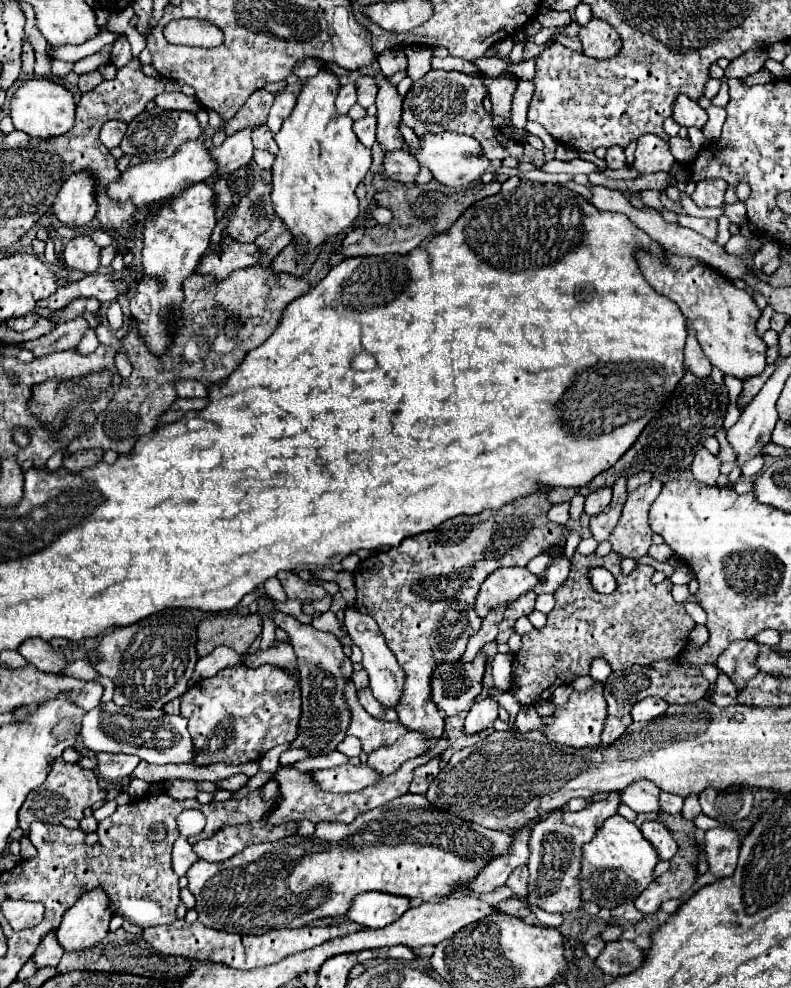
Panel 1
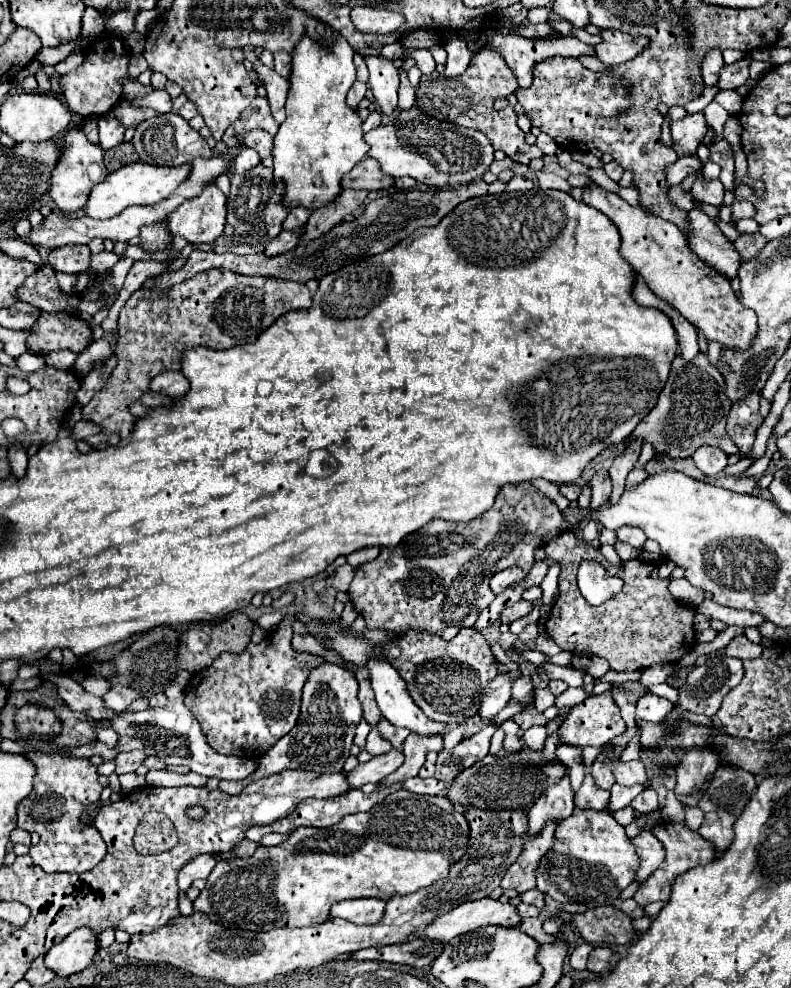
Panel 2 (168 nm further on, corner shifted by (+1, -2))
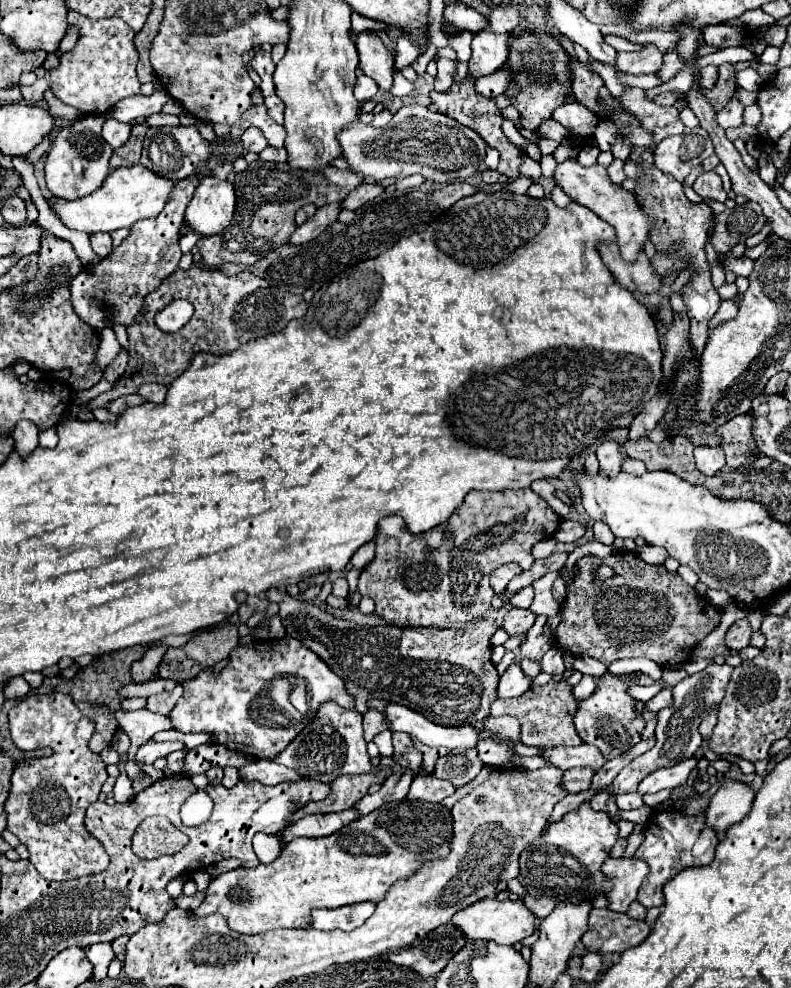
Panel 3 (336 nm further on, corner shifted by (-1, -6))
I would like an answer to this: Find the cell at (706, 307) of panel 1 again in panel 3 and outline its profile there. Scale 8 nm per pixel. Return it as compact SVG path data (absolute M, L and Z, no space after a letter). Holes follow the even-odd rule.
M572 159L558 163L556 171L554 171L554 183L558 187L562 187L562 191L572 201L588 207L600 219L604 219L608 225L612 225L616 231L616 237L618 237L622 257L628 263L636 259L638 249L644 247L644 243L650 239L650 227L654 225L654 221L642 211L642 205L636 201L636 197L632 193L624 191L622 187L614 187L610 183L610 179L606 179L606 169L602 165L596 163L592 167L582 167L578 161L572 161Z

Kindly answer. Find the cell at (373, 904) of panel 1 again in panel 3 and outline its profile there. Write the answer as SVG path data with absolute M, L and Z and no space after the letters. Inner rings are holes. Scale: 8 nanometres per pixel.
M354 903L338 909L314 909L310 929L352 931L360 927L374 913L374 909L376 909L376 903Z

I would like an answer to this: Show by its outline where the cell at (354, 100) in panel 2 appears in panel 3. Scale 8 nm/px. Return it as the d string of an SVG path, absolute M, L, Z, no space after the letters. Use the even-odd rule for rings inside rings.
M360 75L356 79L356 87L354 87L354 95L356 99L362 103L362 101L370 101L374 99L374 95L378 93L378 85L374 79L370 79L368 75Z

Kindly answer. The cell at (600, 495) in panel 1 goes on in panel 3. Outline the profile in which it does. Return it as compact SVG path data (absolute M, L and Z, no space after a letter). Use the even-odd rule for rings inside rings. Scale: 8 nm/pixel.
M612 439L604 441L596 449L596 455L598 455L598 461L600 461L600 471L602 473L606 473L606 475L618 475L624 455L622 455L620 445L616 441L612 441Z

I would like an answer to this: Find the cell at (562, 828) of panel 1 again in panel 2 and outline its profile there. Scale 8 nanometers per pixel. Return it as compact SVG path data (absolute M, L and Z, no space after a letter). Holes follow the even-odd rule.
M614 783L612 789L610 789L608 809L610 809L610 811L618 811L618 809L622 809L622 807L628 807L628 805L632 803L632 799L634 799L640 791L644 791L644 789L646 789L646 787L622 787L622 785Z

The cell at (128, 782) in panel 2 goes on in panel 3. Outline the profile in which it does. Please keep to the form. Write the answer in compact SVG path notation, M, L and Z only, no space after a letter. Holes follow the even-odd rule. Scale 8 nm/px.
M118 709L116 721L120 729L130 737L130 748L127 752L127 763L125 766L128 777L131 780L143 778L146 774L135 762L135 754L141 745L146 743L156 733L173 729L168 717L150 713L148 709L138 709L138 711L122 711Z

